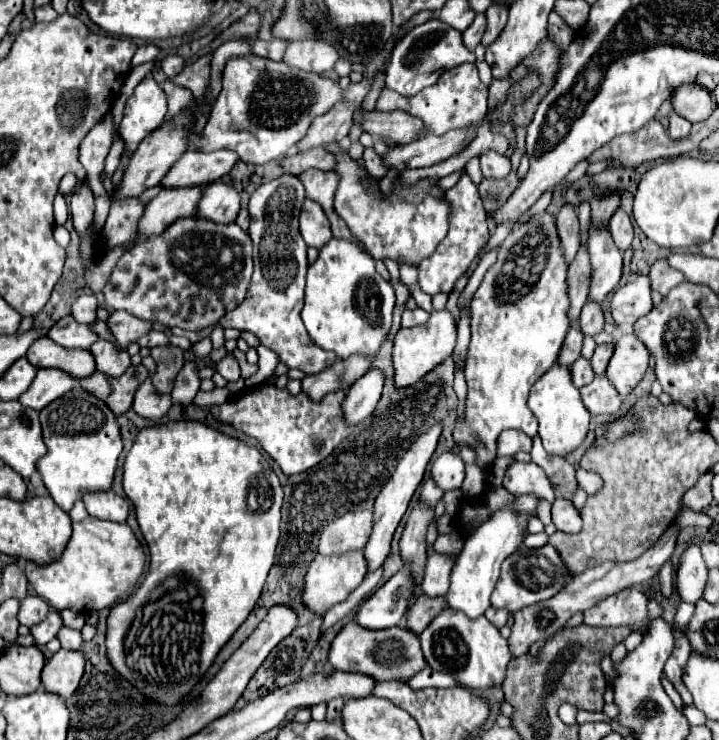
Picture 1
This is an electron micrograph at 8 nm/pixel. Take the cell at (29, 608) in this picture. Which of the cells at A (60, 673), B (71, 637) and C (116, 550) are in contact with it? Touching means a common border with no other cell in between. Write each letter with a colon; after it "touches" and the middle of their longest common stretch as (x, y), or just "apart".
A: apart
B: apart
C: touches (43, 599)

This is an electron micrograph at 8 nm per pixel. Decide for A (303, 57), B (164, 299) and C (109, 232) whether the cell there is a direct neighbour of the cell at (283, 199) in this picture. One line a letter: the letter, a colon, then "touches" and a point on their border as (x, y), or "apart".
A: apart
B: touches (250, 279)
C: apart

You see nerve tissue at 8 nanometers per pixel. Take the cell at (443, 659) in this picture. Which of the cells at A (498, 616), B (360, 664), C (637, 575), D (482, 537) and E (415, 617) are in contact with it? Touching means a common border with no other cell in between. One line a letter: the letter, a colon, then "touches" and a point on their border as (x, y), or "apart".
A: touches (491, 622)
B: touches (422, 650)
C: touches (508, 649)
D: touches (464, 612)
E: touches (433, 618)

